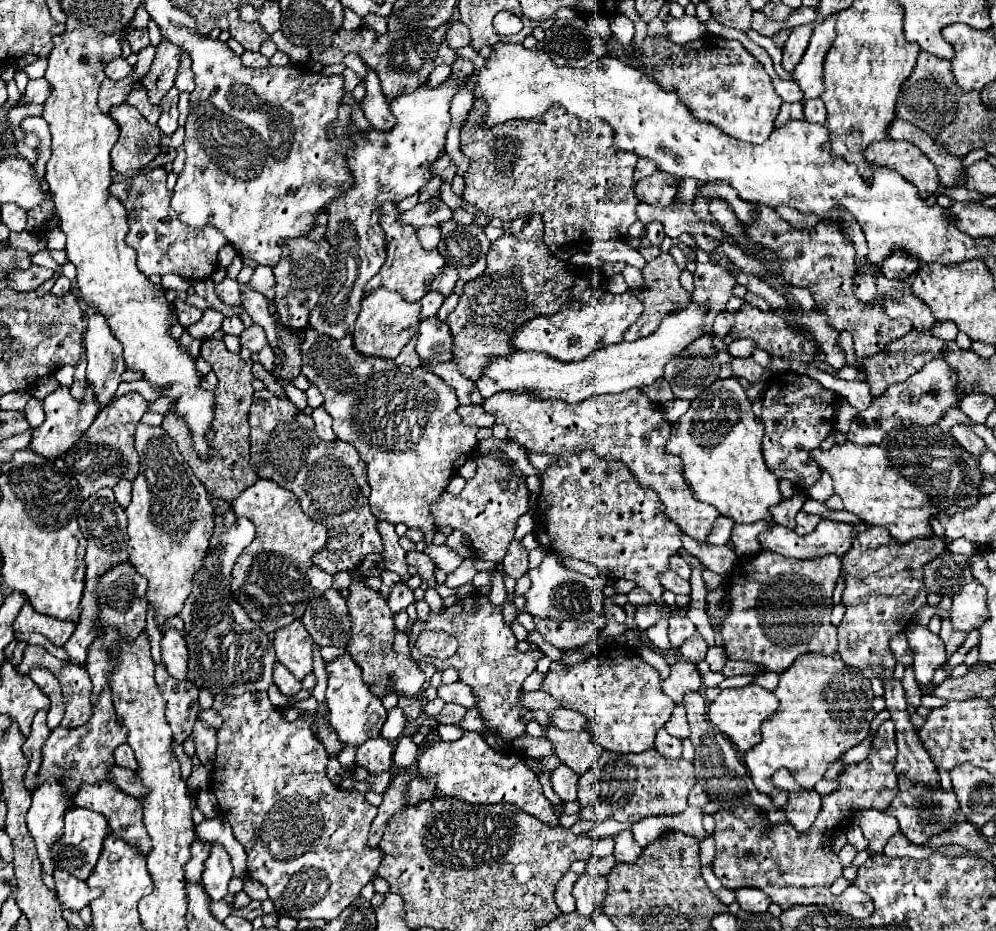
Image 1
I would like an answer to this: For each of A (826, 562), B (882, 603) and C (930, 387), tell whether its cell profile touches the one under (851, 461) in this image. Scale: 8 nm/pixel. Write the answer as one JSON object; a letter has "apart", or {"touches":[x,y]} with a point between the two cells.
{"A":"apart","B":{"touches":[893,538]},"C":{"touches":[888,433]}}

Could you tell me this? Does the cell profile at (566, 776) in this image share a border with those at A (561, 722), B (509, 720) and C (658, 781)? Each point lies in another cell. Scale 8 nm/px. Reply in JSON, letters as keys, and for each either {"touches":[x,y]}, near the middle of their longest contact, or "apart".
{"A":"apart","B":"apart","C":{"touches":[577,788]}}

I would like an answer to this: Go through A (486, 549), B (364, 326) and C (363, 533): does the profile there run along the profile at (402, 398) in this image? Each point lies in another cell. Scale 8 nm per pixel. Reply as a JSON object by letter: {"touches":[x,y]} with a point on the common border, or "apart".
{"A":{"touches":[431,510]},"B":{"touches":[366,355]},"C":{"touches":[365,474]}}

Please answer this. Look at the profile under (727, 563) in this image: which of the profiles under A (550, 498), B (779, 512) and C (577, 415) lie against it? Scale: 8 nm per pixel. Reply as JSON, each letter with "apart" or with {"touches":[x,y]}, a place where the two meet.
{"A":{"touches":[681,540]},"B":"apart","C":{"touches":[694,539]}}

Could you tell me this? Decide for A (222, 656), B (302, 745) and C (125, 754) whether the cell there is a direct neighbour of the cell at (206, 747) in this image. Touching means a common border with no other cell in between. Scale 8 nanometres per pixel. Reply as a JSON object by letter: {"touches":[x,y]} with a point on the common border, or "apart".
{"A":"apart","B":{"touches":[216,748]},"C":"apart"}

